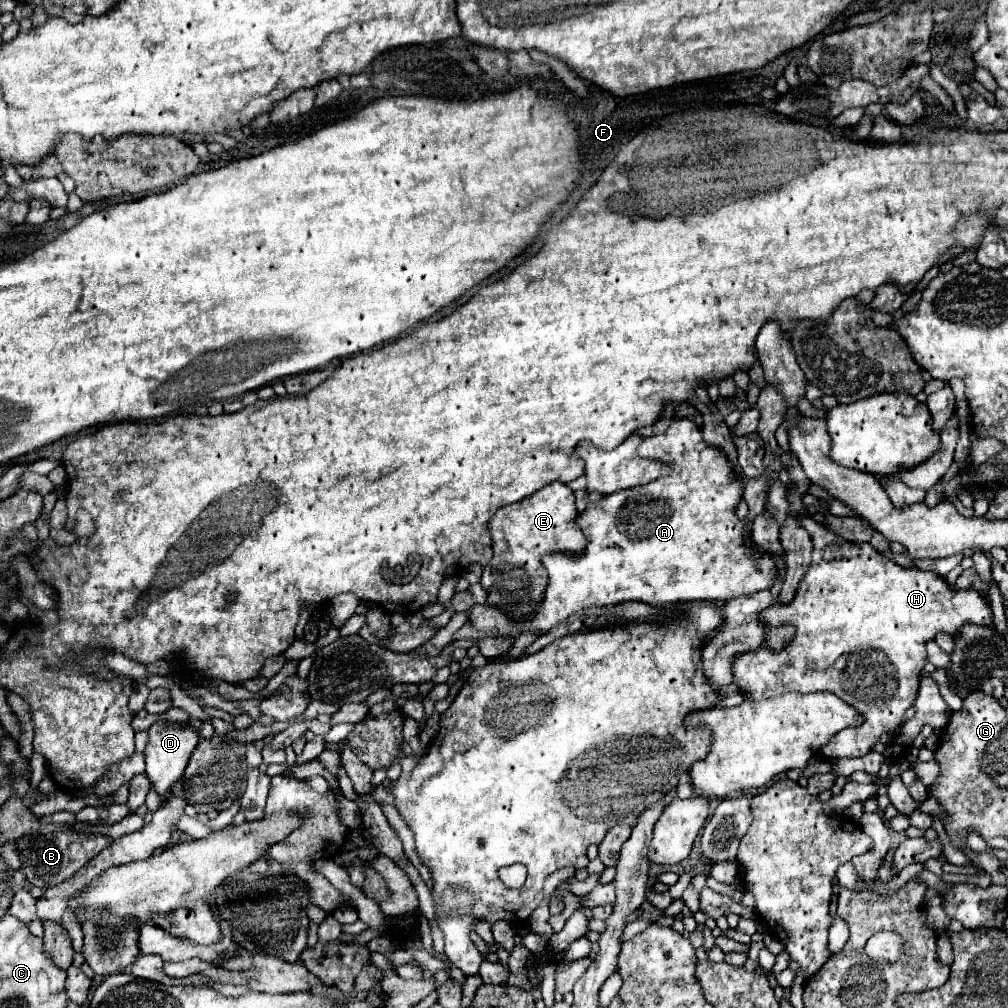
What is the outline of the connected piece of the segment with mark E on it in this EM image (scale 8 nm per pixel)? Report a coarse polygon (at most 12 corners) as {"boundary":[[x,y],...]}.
{"boundary":[[564,483],[498,509],[488,605],[512,621],[536,613],[542,557],[580,555]]}

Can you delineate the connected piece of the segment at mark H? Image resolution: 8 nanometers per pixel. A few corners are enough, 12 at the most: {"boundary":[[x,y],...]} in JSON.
{"boundary":[[802,517],[788,647],[736,657],[748,699],[832,691],[866,755],[918,697],[926,643],[992,625],[974,589]]}

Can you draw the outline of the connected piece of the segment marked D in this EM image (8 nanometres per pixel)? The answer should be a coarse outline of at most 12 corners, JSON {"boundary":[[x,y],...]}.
{"boundary":[[158,719],[148,729],[146,775],[164,797],[200,735]]}

